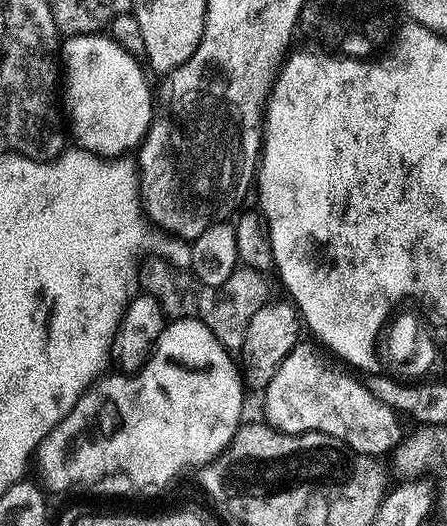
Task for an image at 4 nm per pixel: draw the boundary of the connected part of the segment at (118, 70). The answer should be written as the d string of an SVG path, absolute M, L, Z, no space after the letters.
M94 34L91 36L65 36L63 43L59 48L59 64L63 69L63 112L67 117L67 128L75 139L76 147L85 148L89 152L94 152L97 155L104 156L121 156L124 155L128 148L136 149L141 141L145 139L145 132L149 129L150 122L153 121L153 105L155 103L154 93L151 91L151 84L145 81L146 69L140 68L138 59L130 52L123 50L121 46L113 41L112 35L109 34Z

